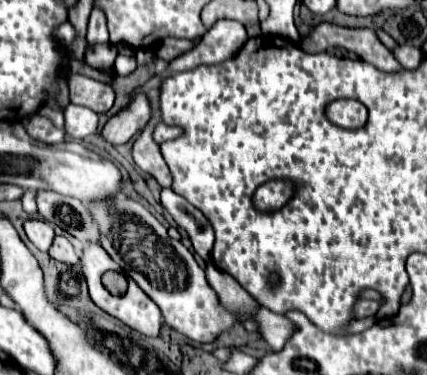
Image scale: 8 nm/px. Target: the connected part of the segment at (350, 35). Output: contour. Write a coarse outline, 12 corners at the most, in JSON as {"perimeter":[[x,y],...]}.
{"perimeter":[[322,22],[316,32],[382,72],[402,70],[370,28]]}

